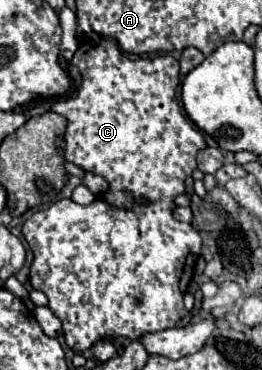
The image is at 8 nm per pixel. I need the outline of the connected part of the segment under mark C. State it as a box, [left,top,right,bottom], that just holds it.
[22,40,206,352]

